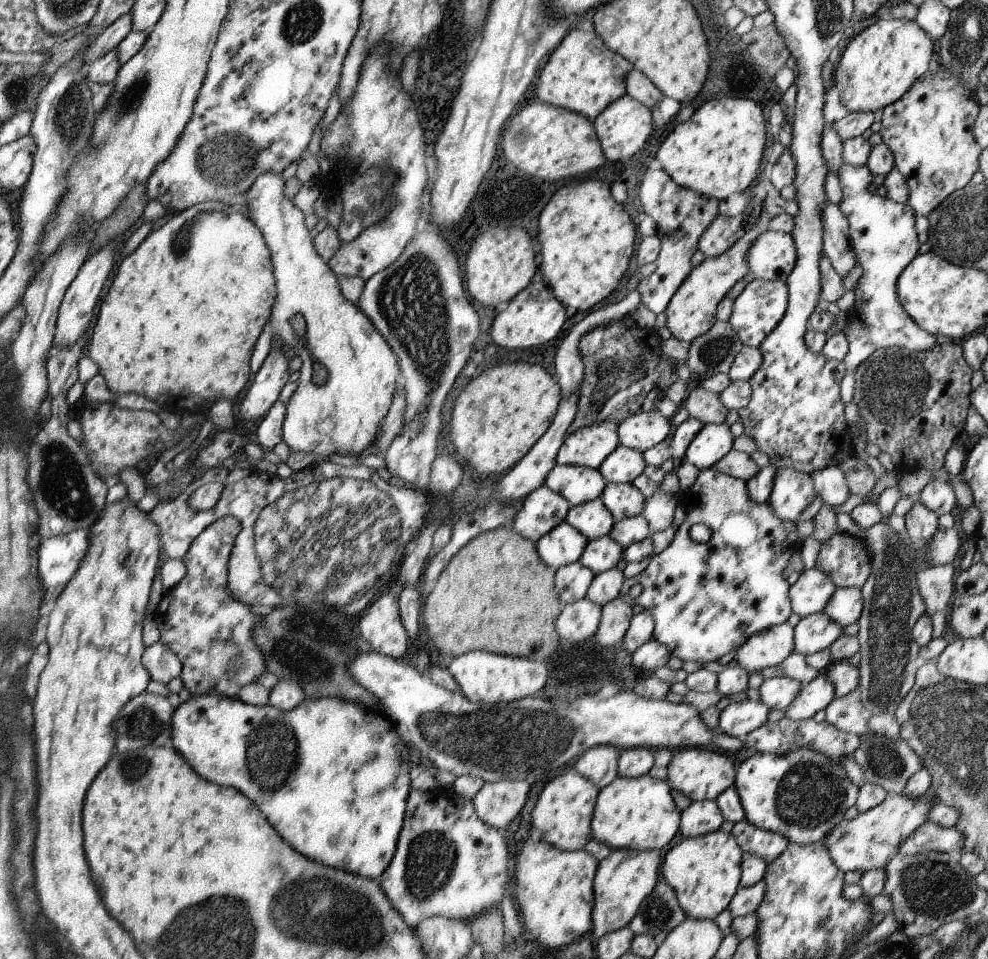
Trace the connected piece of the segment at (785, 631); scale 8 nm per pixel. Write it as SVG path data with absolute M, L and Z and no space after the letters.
M785 623L752 634L740 648L734 659L748 673L758 673L784 662L794 652L794 630Z

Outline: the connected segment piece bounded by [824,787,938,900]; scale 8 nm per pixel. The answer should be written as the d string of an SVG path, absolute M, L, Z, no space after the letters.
M932 787L922 798L912 798L912 796L898 794L887 795L878 806L866 810L866 812L859 812L856 818L852 820L842 820L840 825L830 830L824 838L824 846L826 846L834 866L838 870L845 873L848 870L862 872L859 884L868 900L883 892L883 886L886 884L884 866L899 853L902 842L914 830L928 821L930 808L938 802L938 799L935 798L931 803L932 798L935 798L934 788Z

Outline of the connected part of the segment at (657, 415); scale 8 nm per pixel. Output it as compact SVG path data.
M655 408L628 416L618 425L620 445L643 453L667 440L672 433L671 420Z

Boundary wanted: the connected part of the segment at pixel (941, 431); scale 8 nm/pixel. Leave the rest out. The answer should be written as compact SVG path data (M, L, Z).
M953 341L936 343L932 350L926 352L914 352L898 346L875 350L855 370L853 401L858 405L858 413L866 424L868 443L876 444L880 452L890 454L898 478L900 474L915 469L926 468L935 474L944 469L946 452L965 432L968 408L971 406L972 373L964 358L962 345Z

